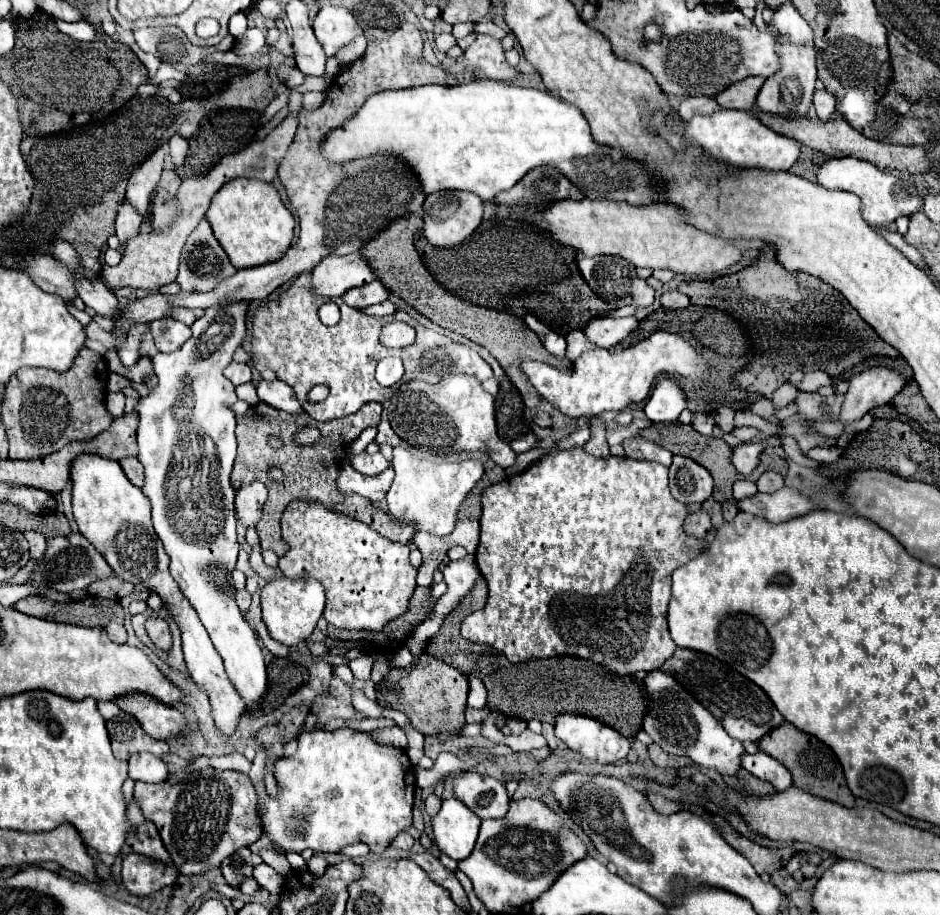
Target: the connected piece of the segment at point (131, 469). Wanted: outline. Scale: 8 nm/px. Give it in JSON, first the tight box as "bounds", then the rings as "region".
{"bounds":[119,458,143,488],"region":[[[123,458],[123,460],[119,460],[119,464],[121,464],[125,476],[131,480],[131,484],[141,488],[143,486],[143,466],[141,466],[141,462],[137,458]]]}

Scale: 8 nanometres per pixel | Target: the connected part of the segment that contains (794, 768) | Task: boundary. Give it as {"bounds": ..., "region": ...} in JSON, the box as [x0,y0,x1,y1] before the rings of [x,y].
{"bounds":[757,722,855,808],"region":[[[783,722],[781,726],[777,726],[769,734],[765,734],[765,738],[757,740],[757,748],[761,752],[773,756],[775,760],[779,760],[791,772],[793,786],[797,786],[817,798],[827,798],[829,802],[837,802],[847,808],[855,806],[855,798],[845,784],[845,776],[843,776],[839,760],[835,758],[833,750],[829,746],[825,746],[821,740],[817,740],[815,736],[797,730],[789,722]]]}

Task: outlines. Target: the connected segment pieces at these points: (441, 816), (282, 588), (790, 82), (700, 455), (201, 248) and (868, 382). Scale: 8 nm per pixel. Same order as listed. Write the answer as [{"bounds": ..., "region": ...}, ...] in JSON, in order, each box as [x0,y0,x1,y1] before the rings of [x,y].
[{"bounds":[431,798,481,860],"region":[[[457,798],[441,802],[441,810],[431,818],[435,844],[453,860],[463,860],[473,852],[481,820]]]},{"bounds":[261,576,325,646],"region":[[[283,576],[283,578],[271,580],[261,590],[263,622],[269,630],[269,636],[285,646],[297,646],[299,642],[305,642],[313,634],[317,620],[323,614],[323,606],[325,606],[325,590],[313,578],[289,580]]]},{"bounds":[757,34,817,116],"region":[[[777,34],[777,56],[781,58],[781,68],[777,74],[765,80],[765,86],[761,86],[757,94],[757,106],[763,112],[781,114],[781,116],[805,116],[811,112],[813,102],[813,90],[817,80],[817,68],[815,68],[815,48],[807,44],[791,44],[787,36]]]},{"bounds":[639,422,737,502],"region":[[[659,422],[659,424],[651,424],[649,428],[641,430],[639,436],[667,448],[669,452],[673,454],[679,454],[679,456],[689,456],[693,458],[697,464],[705,466],[709,470],[709,474],[713,476],[715,480],[715,490],[713,490],[713,498],[717,502],[725,502],[729,496],[731,496],[731,486],[735,482],[735,476],[737,476],[737,470],[735,466],[731,464],[731,446],[727,446],[721,438],[713,438],[713,436],[701,436],[697,434],[691,426],[683,426],[681,422]]]},{"bounds":[177,218,237,292],"region":[[[203,218],[199,222],[199,226],[189,234],[185,246],[183,246],[183,252],[181,252],[181,264],[179,264],[179,276],[177,276],[177,284],[181,286],[181,290],[197,290],[197,292],[209,292],[209,290],[215,290],[225,278],[233,276],[237,272],[237,268],[229,262],[225,250],[221,248],[221,244],[217,242],[217,238],[213,236],[211,232],[211,226],[209,222]]]},{"bounds":[839,368,905,422],"region":[[[867,368],[851,378],[839,422],[859,420],[871,408],[891,402],[891,398],[905,386],[905,376],[891,368]]]}]

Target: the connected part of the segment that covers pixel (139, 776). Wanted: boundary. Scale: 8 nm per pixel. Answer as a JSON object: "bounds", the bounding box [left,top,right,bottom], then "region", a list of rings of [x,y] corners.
{"bounds":[129,752,169,782],"region":[[[137,752],[129,758],[129,778],[141,782],[165,782],[169,776],[161,758],[149,752]]]}

